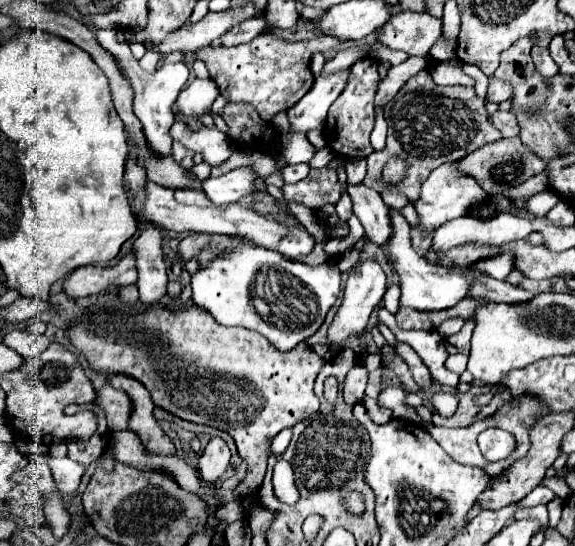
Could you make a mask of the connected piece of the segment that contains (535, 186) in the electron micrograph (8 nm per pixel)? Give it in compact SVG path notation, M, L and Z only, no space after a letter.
M543 171L540 174L529 178L523 182L523 184L510 188L510 190L505 190L503 196L507 198L510 197L510 200L512 200L517 197L536 194L547 188L548 181L549 178L545 171Z

